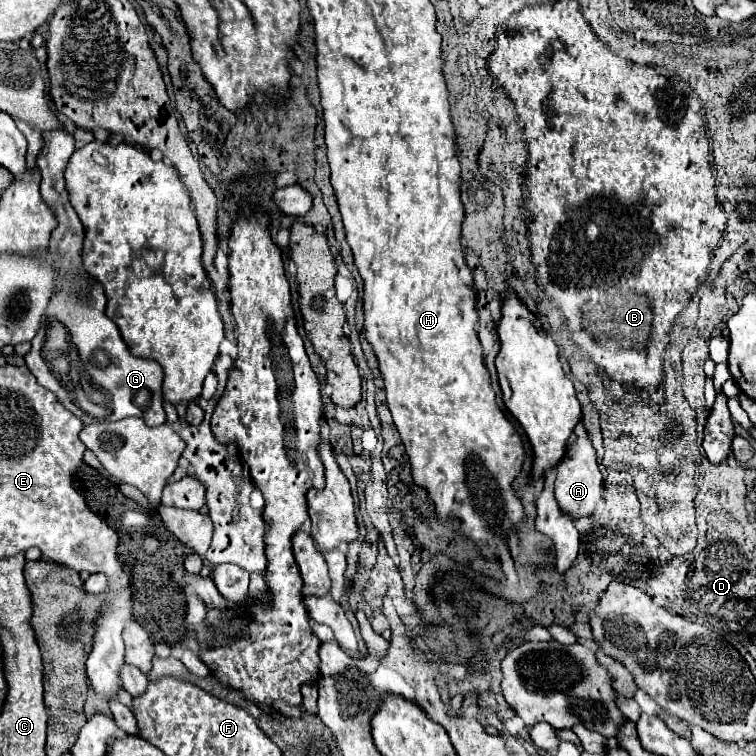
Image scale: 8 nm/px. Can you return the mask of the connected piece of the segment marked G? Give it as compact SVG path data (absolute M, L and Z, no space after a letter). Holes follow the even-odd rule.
M98 281L92 283L90 299L86 303L76 301L66 289L62 289L50 303L48 313L42 321L42 327L38 329L36 337L32 339L32 349L24 357L28 369L38 379L38 383L46 389L50 389L58 401L72 411L76 417L80 417L86 425L88 423L114 423L126 417L140 417L148 427L158 427L166 423L164 413L164 395L162 395L162 369L154 359L140 359L134 357L124 343L116 323L106 317L106 295ZM56 321L62 323L66 329L66 335L56 337Z

